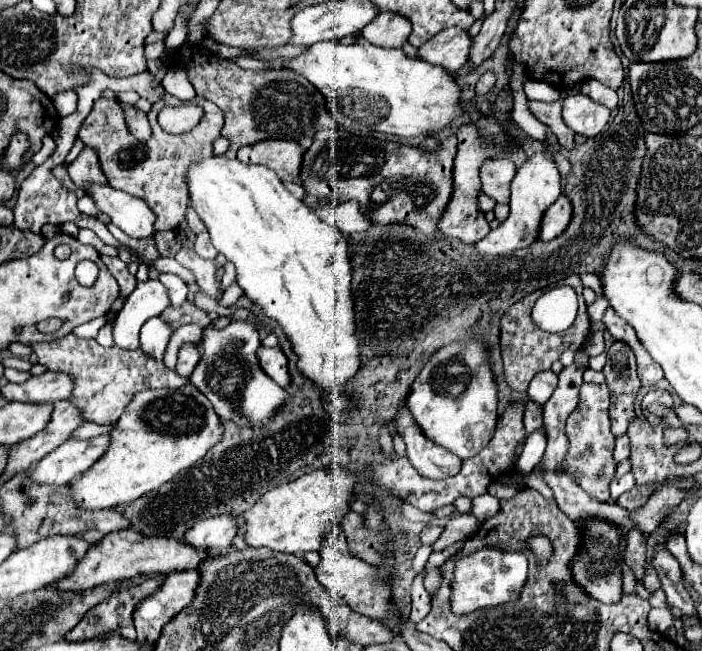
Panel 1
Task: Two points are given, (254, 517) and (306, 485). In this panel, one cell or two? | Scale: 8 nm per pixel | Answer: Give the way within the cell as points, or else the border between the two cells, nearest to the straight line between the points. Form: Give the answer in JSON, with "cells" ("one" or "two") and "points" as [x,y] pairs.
{"cells":"one","points":[[285,509]]}

